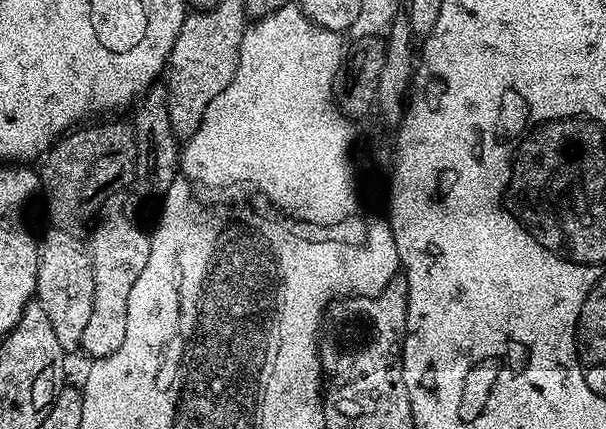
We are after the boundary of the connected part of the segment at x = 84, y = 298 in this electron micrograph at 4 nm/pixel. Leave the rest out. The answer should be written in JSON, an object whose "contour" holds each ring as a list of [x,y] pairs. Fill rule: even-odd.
{"contour":[[[55,227],[49,230],[49,233],[45,237],[41,236],[38,241],[40,258],[34,297],[42,311],[46,311],[50,327],[54,327],[54,335],[58,335],[58,343],[62,343],[66,351],[76,351],[80,349],[82,331],[86,331],[86,323],[94,307],[92,254],[89,246],[80,242],[81,238],[77,234]]]}

